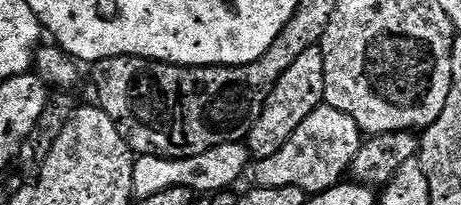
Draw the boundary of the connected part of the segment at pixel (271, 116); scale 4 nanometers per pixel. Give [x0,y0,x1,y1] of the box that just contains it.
[248,47,325,159]

